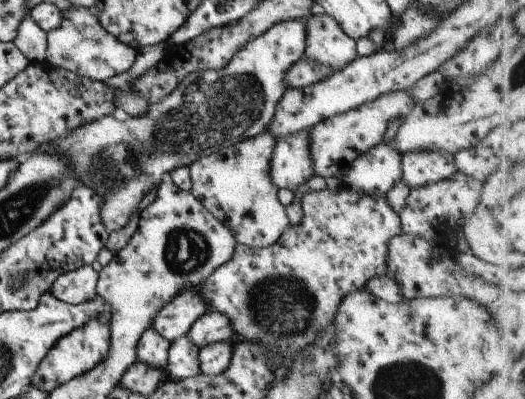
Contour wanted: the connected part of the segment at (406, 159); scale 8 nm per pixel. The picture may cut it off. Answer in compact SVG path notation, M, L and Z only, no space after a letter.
M410 152L403 155L402 181L410 190L450 179L456 173L454 155Z

